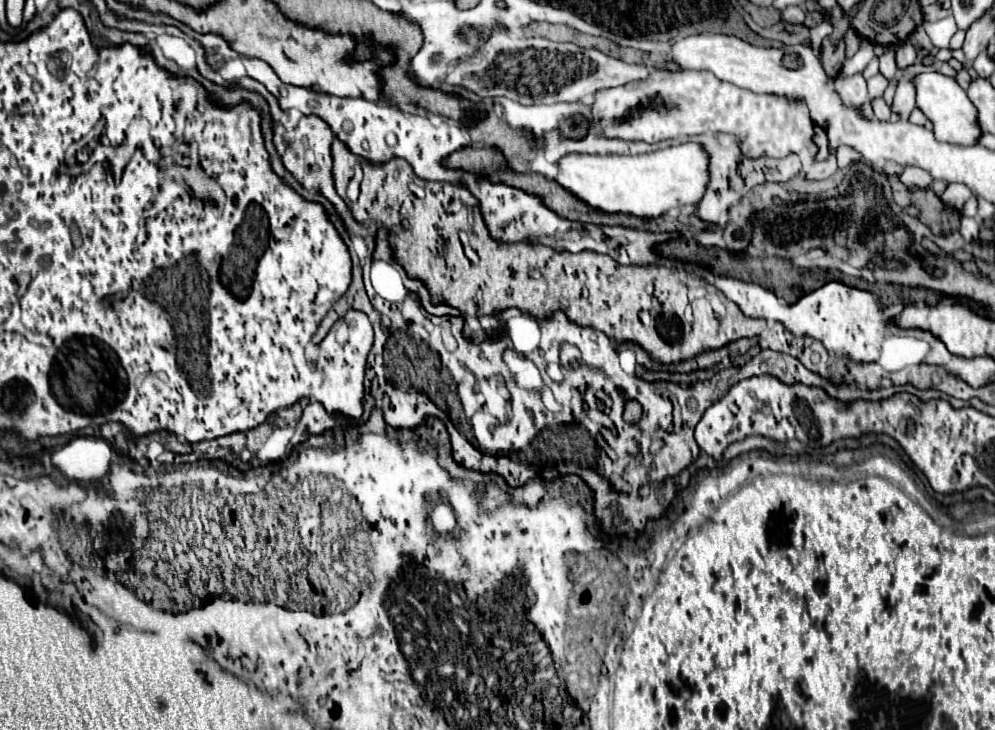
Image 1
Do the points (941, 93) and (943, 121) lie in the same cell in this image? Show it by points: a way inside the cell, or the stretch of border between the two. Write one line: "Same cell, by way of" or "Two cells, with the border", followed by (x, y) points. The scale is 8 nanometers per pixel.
Same cell, by way of (942, 107)

